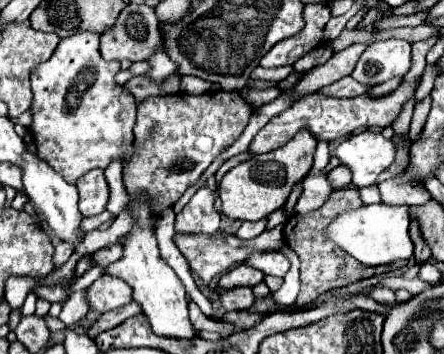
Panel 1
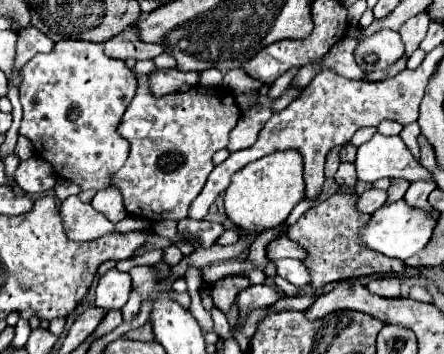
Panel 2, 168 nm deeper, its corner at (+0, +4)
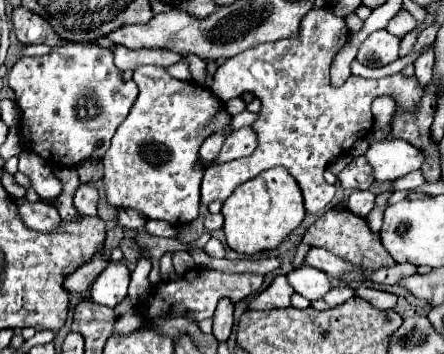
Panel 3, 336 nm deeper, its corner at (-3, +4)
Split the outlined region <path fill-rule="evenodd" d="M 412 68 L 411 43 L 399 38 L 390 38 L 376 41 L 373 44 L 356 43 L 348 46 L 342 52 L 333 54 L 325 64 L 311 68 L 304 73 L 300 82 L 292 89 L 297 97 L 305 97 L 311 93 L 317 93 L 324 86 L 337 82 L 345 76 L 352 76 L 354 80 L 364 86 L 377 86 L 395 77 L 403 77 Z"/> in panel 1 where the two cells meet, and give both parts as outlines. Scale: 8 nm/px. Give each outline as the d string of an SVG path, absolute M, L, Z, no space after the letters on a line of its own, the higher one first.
M390 38L367 45L349 76L364 86L372 87L395 77L403 77L410 68L412 68L411 43L399 38Z
M356 43L348 46L342 52L334 53L325 64L305 72L300 82L292 89L293 94L297 97L305 97L308 94L317 93L322 87L333 84L340 78L349 76L354 71L354 67L366 47L367 45L364 43Z

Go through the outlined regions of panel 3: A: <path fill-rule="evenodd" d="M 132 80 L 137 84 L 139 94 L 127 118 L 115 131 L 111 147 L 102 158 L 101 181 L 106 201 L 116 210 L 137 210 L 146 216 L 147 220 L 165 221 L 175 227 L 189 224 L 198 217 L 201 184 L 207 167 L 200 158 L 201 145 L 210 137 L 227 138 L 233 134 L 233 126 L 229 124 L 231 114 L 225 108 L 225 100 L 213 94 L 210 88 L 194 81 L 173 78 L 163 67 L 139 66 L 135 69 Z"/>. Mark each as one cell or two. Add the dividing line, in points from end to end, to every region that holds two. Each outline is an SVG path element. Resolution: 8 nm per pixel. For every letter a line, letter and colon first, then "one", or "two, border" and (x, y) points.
A: one

